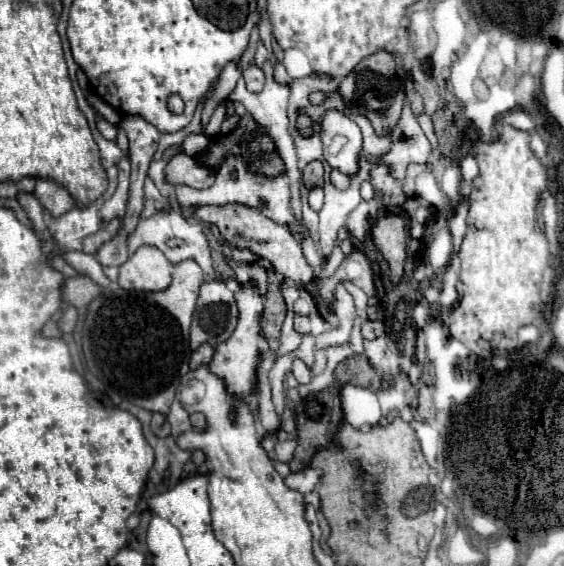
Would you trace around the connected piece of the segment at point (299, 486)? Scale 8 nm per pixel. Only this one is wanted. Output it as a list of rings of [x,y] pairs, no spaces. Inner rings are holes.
[[[305,468],[305,470],[299,470],[299,472],[291,472],[285,478],[285,486],[301,492],[303,496],[309,494],[311,490],[315,490],[315,484],[317,482],[319,482],[319,474],[313,468]]]

